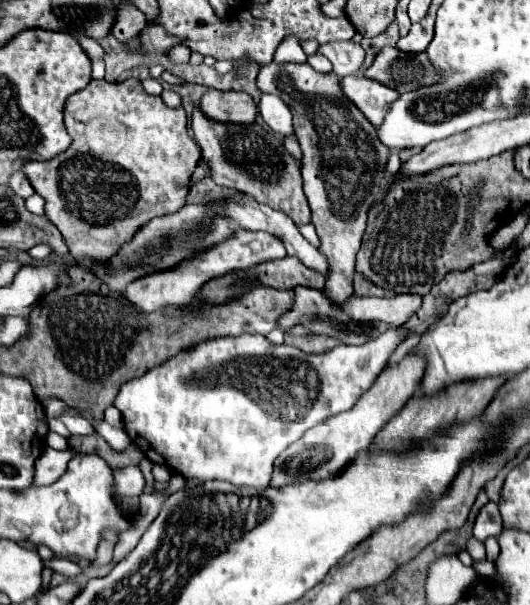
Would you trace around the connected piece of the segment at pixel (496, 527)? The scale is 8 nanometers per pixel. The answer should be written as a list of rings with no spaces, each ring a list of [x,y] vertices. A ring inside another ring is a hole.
[[[488,501],[478,517],[476,517],[476,523],[474,523],[474,537],[484,541],[486,537],[494,535],[498,537],[502,531],[502,519],[500,519],[500,513],[498,513],[498,505],[494,501]]]

